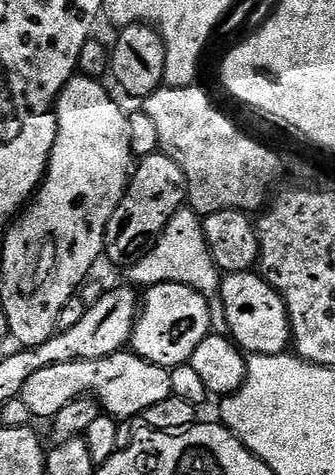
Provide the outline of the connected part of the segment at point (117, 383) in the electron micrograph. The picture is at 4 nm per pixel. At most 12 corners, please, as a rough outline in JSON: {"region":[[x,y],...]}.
{"region":[[123,349],[48,365],[20,398],[35,420],[73,399],[137,420],[169,399],[170,372]]}

